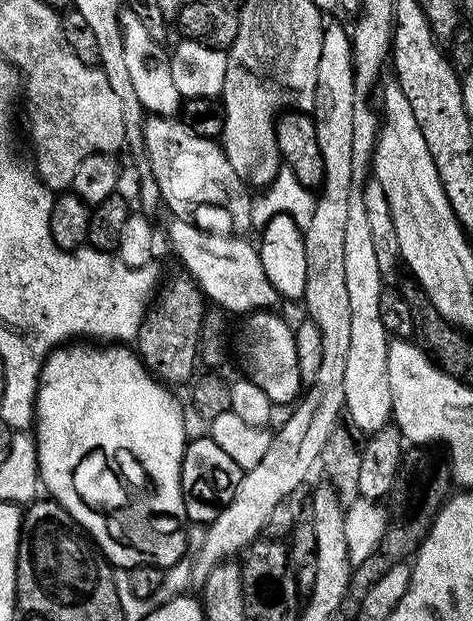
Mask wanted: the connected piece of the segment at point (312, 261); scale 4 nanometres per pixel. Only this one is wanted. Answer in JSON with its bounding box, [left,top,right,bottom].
[192,22,355,585]

